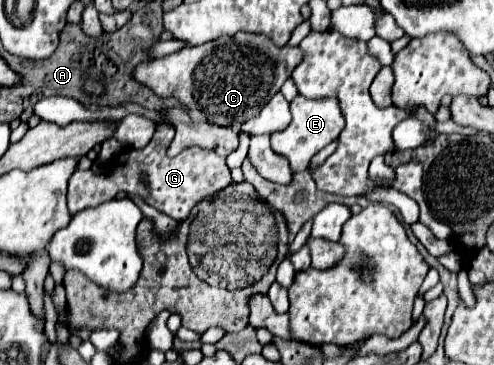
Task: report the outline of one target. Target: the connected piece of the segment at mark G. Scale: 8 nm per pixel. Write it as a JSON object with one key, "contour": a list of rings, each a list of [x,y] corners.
{"contour":[[[160,122],[156,126],[154,138],[148,146],[140,150],[128,150],[126,160],[122,164],[114,164],[108,172],[94,172],[94,170],[74,170],[68,182],[68,210],[76,214],[76,210],[84,210],[86,206],[96,206],[106,200],[112,200],[118,192],[130,192],[140,196],[146,204],[154,206],[156,210],[168,214],[170,218],[182,222],[190,216],[190,210],[204,198],[218,194],[228,184],[232,184],[230,168],[226,166],[224,158],[212,150],[190,146],[184,148],[176,158],[168,158],[166,150],[174,138],[174,126]]]}

